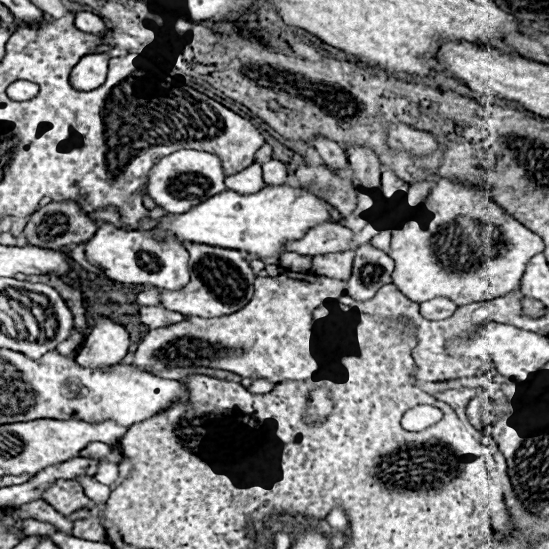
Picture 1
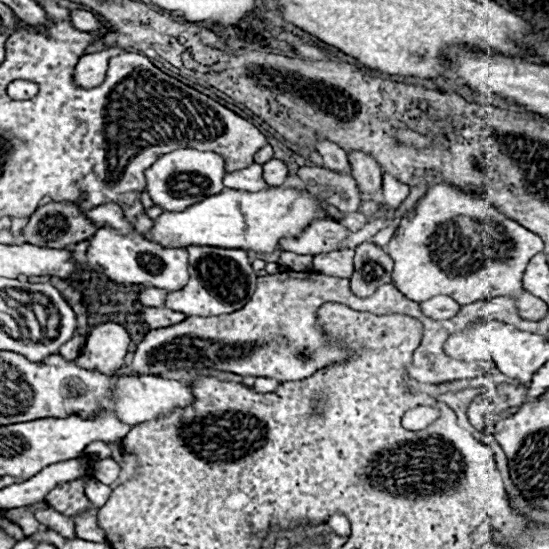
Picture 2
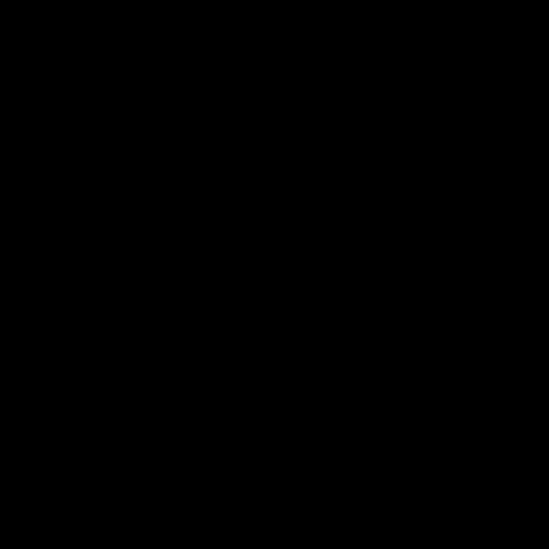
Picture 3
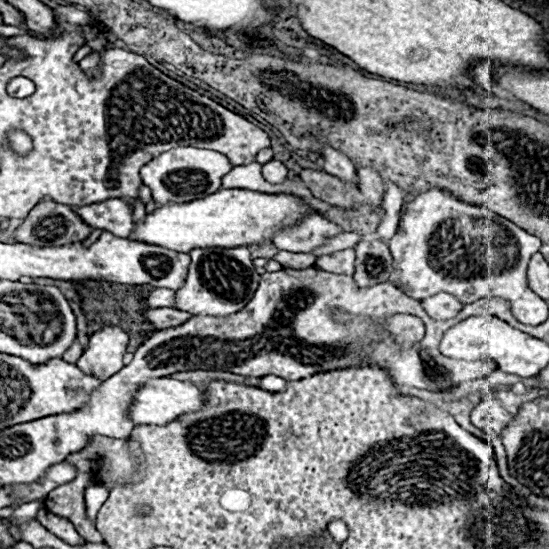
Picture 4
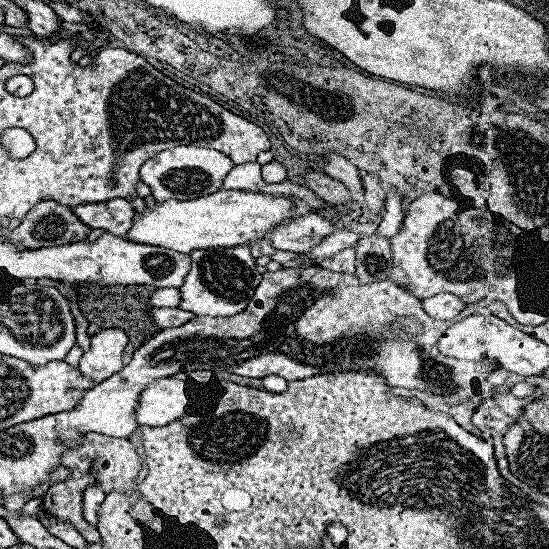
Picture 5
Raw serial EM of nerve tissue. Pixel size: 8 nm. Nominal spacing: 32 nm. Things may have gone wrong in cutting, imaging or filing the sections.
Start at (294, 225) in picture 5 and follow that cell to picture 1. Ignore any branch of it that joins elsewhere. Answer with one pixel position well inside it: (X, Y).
(323, 238)

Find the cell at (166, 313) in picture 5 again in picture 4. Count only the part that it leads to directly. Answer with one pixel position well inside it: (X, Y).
(162, 319)

